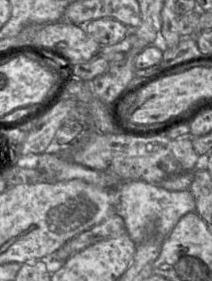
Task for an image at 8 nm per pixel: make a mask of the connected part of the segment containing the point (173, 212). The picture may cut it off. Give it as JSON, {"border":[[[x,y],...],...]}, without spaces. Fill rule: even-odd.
{"border":[[[142,180],[123,181],[118,188],[116,213],[124,219],[126,232],[136,245],[144,241],[150,233],[155,241],[164,242],[178,221],[187,213],[195,211],[195,208],[195,200],[189,189],[169,191]]]}

